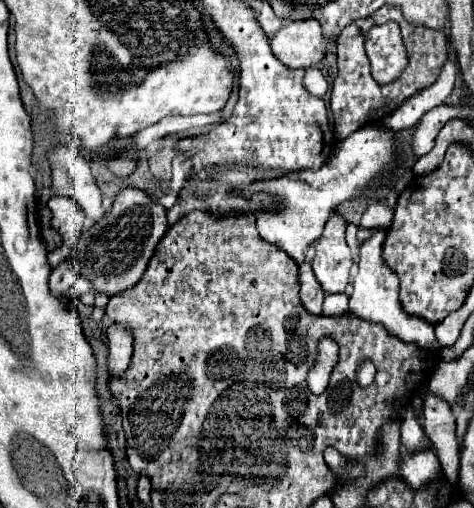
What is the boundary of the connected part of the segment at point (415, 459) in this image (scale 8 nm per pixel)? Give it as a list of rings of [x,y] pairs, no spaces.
[[[418,450],[400,458],[400,476],[412,488],[422,488],[442,476],[442,466],[434,450]]]

